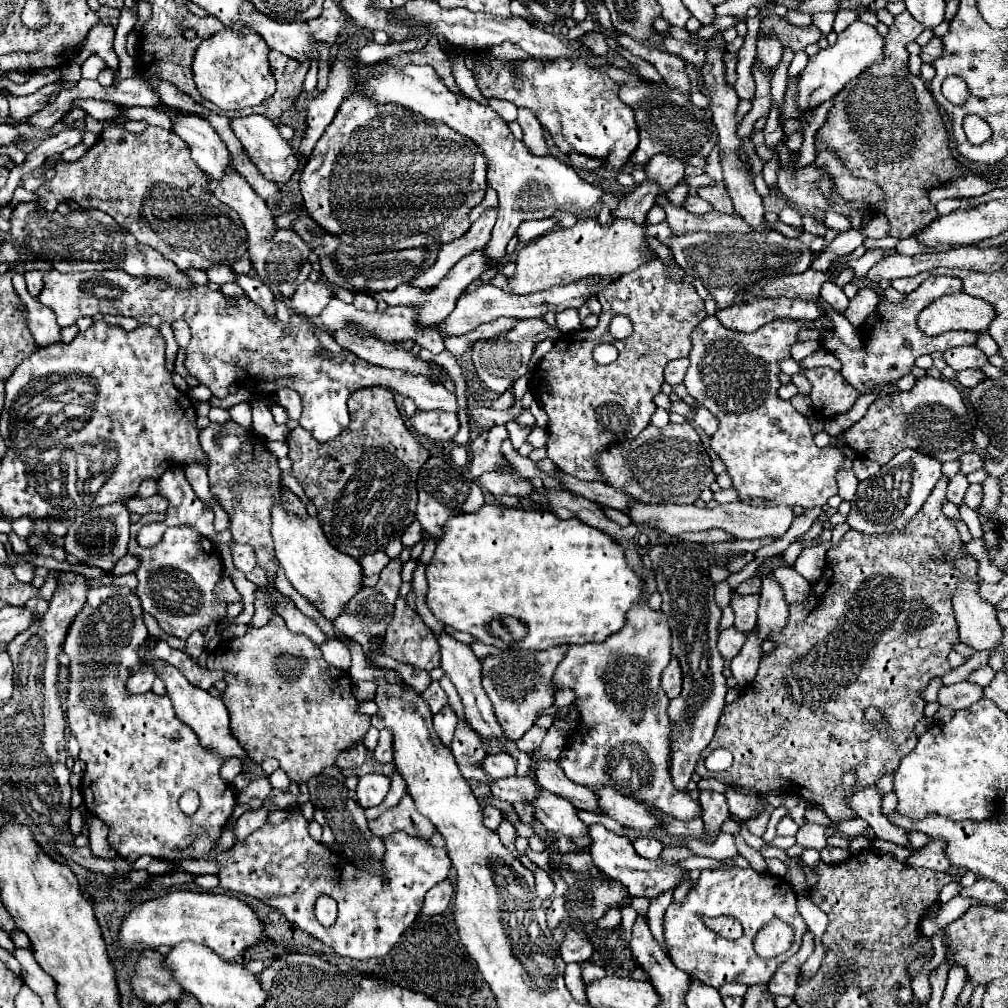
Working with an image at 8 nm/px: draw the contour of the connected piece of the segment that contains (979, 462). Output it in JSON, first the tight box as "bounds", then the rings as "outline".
{"bounds":[959,453,983,475],"outline":[[[965,453],[965,455],[961,455],[959,459],[959,473],[963,473],[963,475],[969,475],[971,471],[975,471],[975,469],[981,469],[983,467],[983,459],[977,455],[977,453]]]}

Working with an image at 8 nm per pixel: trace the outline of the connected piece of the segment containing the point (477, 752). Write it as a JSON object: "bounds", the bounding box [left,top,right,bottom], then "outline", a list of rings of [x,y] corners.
{"bounds":[451,725,493,785],"outline":[[[457,725],[455,737],[451,741],[451,751],[457,759],[459,771],[467,781],[477,781],[481,785],[491,785],[493,777],[489,777],[481,763],[485,759],[485,749],[475,731],[471,731],[465,725]]]}

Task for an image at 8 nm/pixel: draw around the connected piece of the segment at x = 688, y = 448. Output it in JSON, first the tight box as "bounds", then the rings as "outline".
{"bounds":[597,423,715,503],"outline":[[[669,423],[663,429],[649,425],[631,441],[627,439],[609,445],[597,455],[597,471],[607,485],[645,503],[695,503],[699,493],[715,479],[711,459],[701,443],[701,437],[689,423]]]}

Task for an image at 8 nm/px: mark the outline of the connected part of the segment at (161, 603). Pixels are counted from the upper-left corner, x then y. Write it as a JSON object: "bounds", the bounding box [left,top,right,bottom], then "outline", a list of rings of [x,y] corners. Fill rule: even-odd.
{"bounds":[129,523,227,639],"outline":[[[133,523],[131,527],[131,541],[129,541],[129,553],[133,557],[139,557],[141,565],[135,571],[139,585],[137,585],[137,595],[141,599],[141,607],[151,613],[157,621],[159,627],[167,633],[167,635],[175,635],[179,639],[187,639],[193,631],[201,631],[201,629],[209,629],[211,625],[217,625],[219,621],[223,621],[227,617],[227,603],[221,601],[215,595],[215,587],[221,581],[223,575],[223,559],[221,553],[217,549],[205,551],[201,547],[201,533],[191,527],[191,525],[177,525],[177,527],[169,527],[161,539],[161,543],[157,543],[151,549],[143,549],[137,543],[137,531],[141,529],[141,523]]]}

